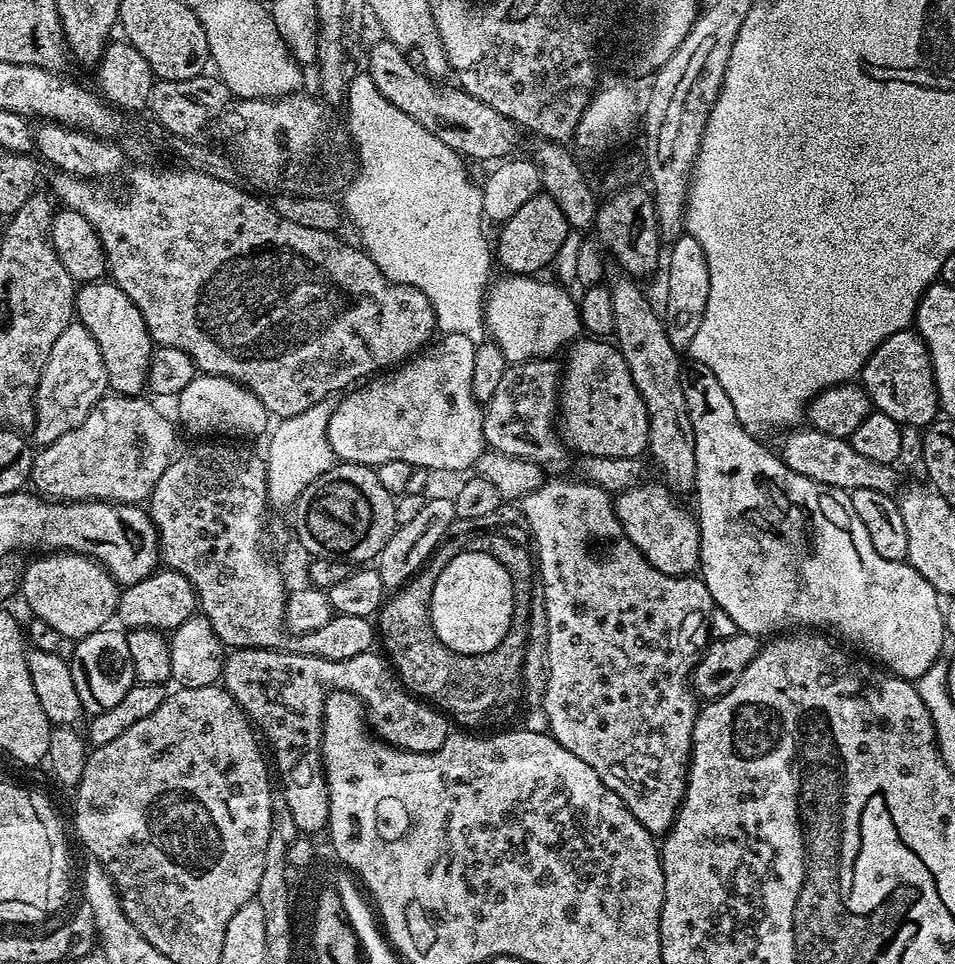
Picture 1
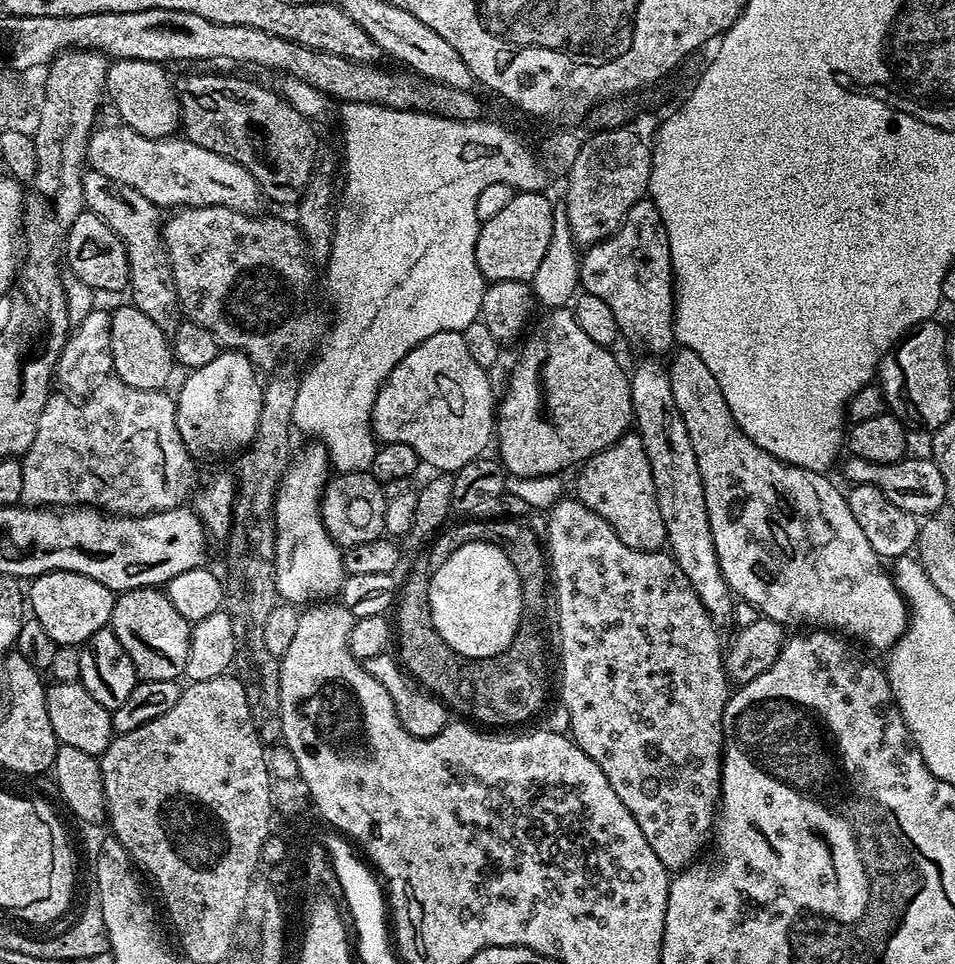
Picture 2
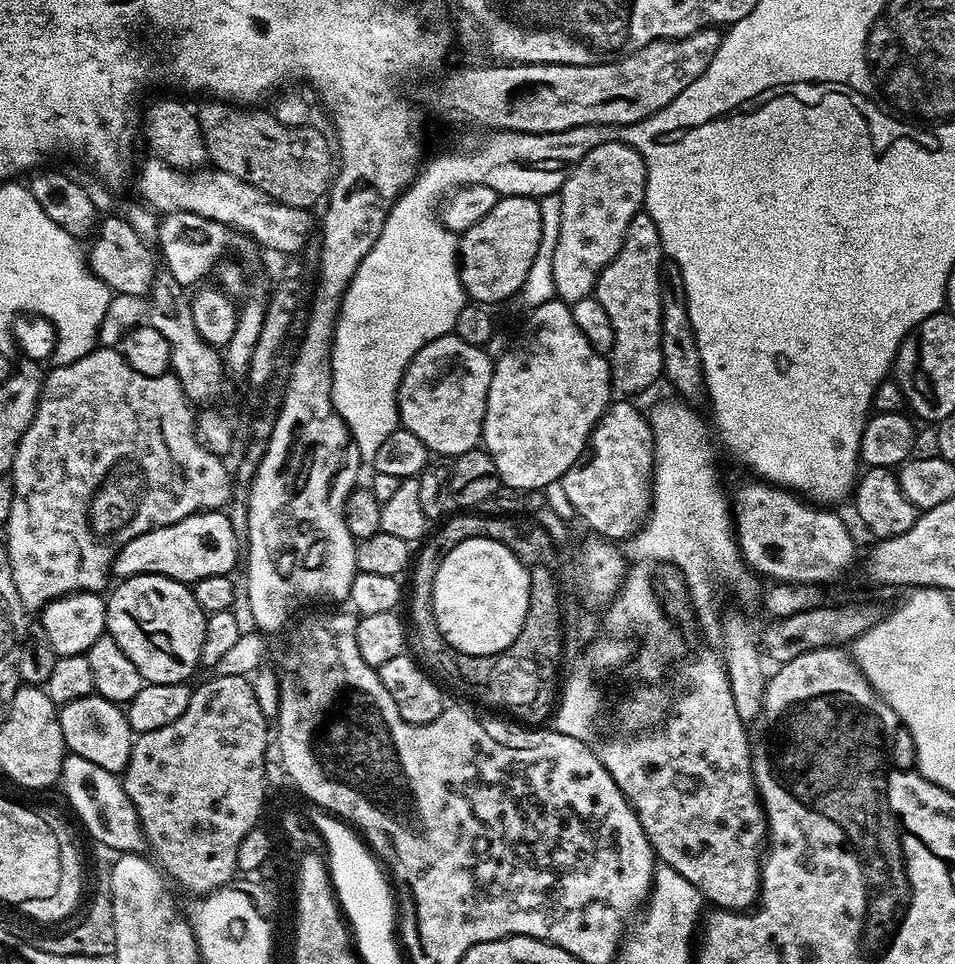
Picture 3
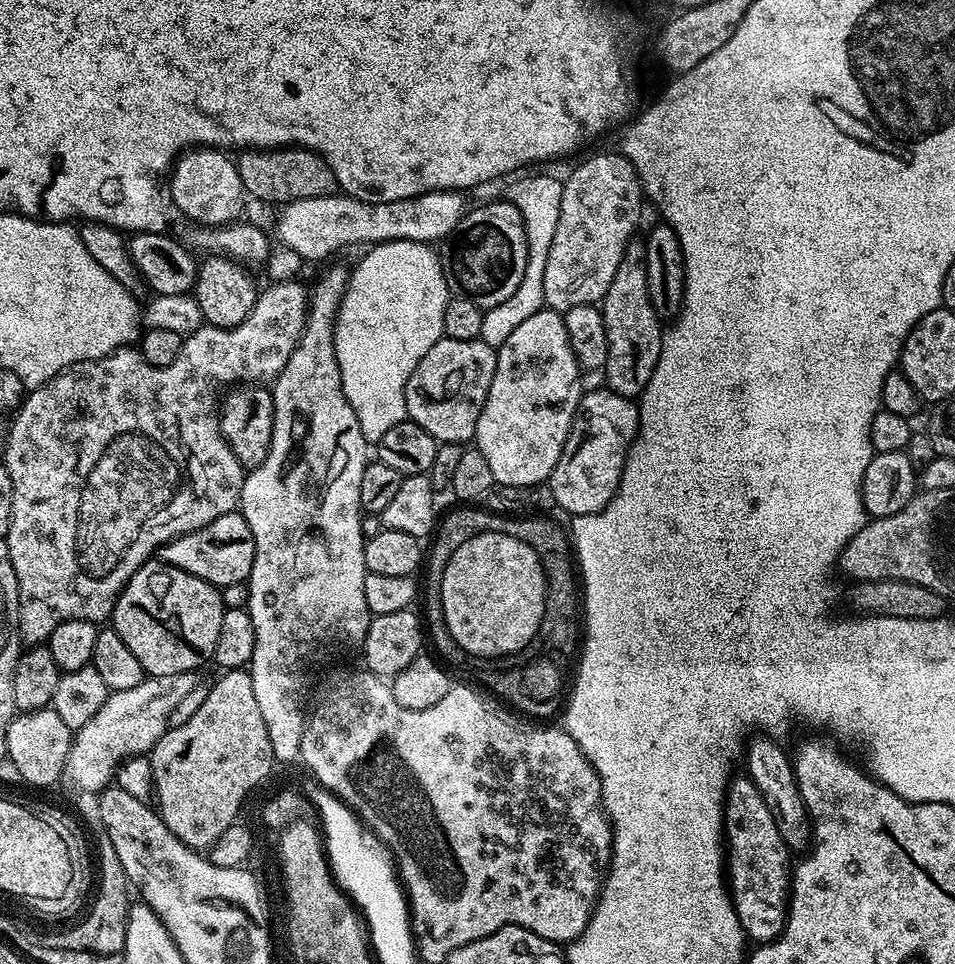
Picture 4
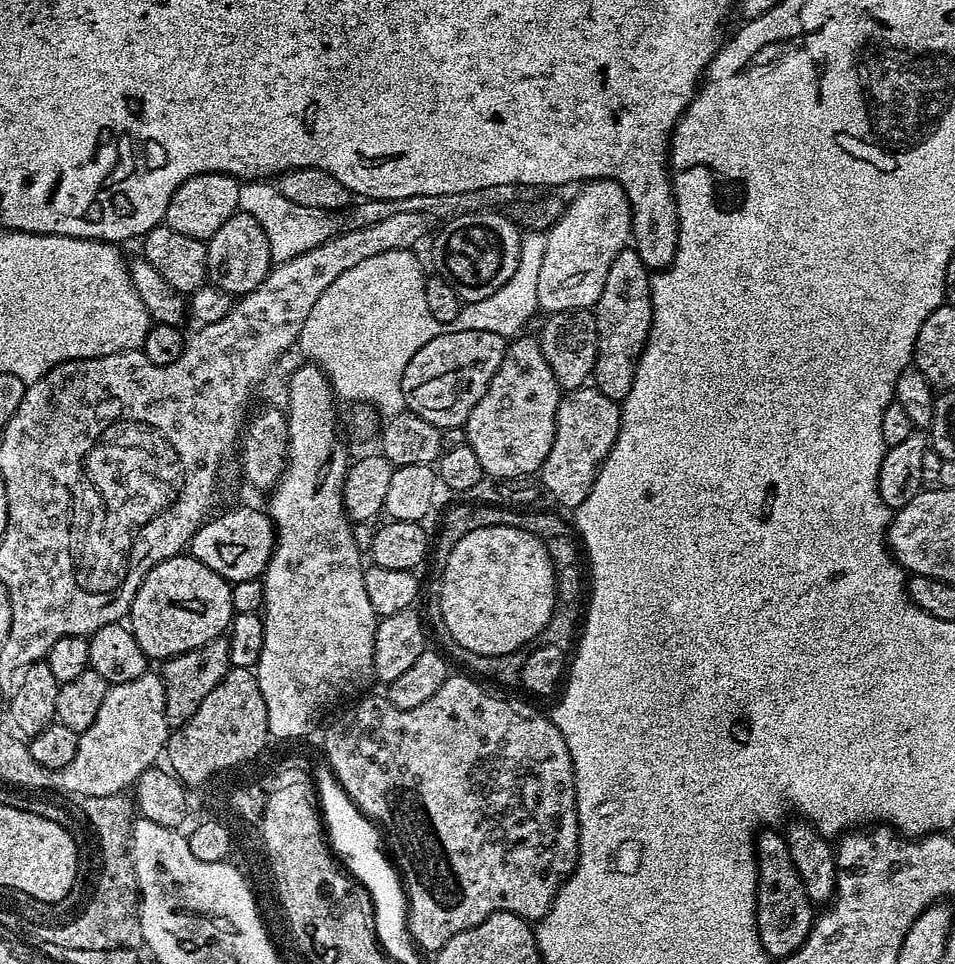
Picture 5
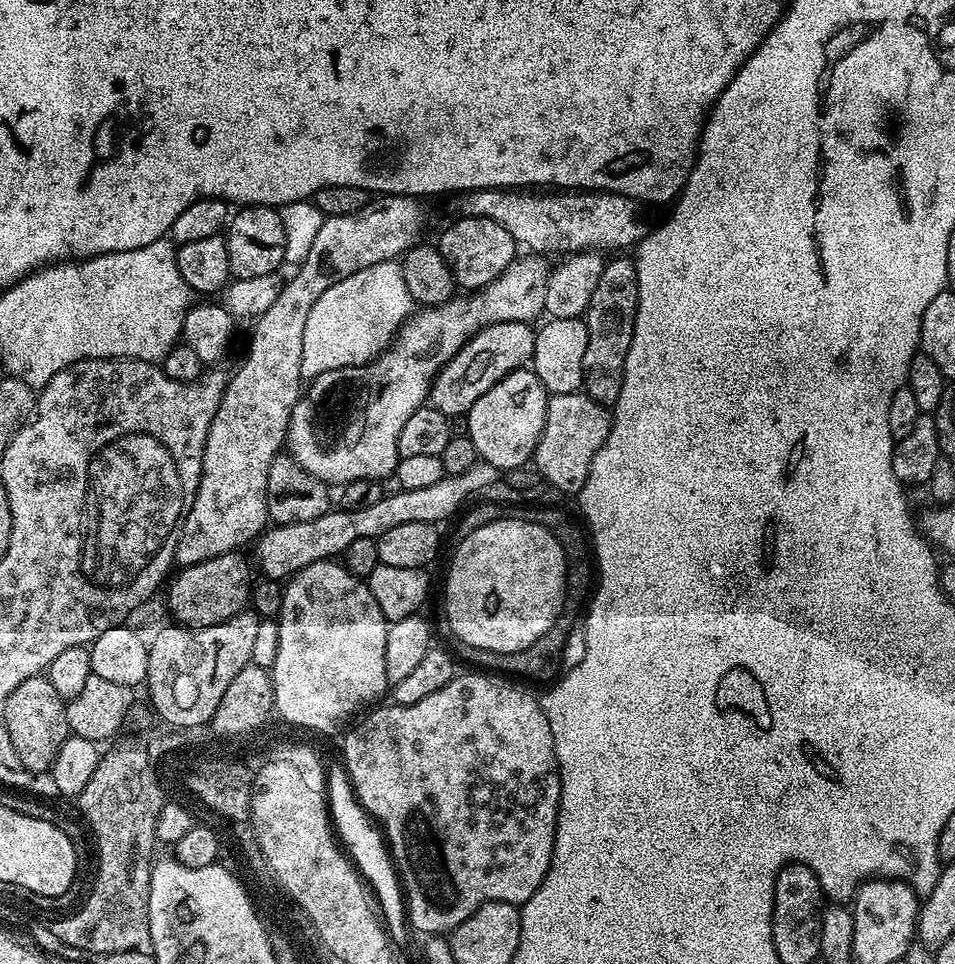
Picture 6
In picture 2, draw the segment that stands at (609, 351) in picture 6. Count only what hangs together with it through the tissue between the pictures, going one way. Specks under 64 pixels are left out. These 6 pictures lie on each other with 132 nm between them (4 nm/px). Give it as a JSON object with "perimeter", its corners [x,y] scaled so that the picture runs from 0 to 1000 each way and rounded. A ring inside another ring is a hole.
{"perimeter":[[[675,205],[660,214],[644,245],[637,246],[628,253],[619,254],[613,261],[606,267],[606,298],[612,303],[622,305],[622,309],[630,309],[630,313],[639,317],[649,339],[649,348],[654,354],[658,352],[660,356],[675,361],[679,364],[675,366],[679,367],[698,366],[706,357],[706,287],[702,247],[697,243],[693,222],[689,222],[685,210]]]}

